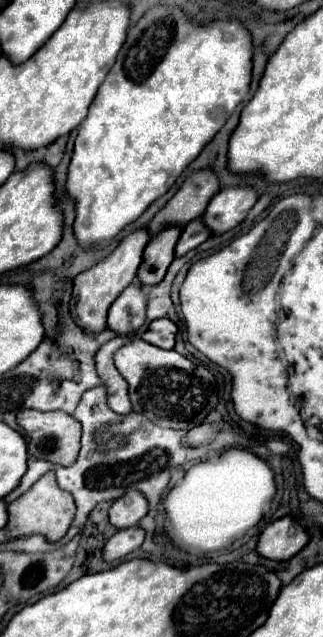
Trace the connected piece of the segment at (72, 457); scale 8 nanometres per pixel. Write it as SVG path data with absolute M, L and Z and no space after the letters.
M22 409L16 415L16 421L24 429L24 433L30 437L30 443L28 443L30 457L44 459L44 461L64 465L64 467L70 467L76 461L78 451L80 451L80 431L82 429L80 429L80 423L72 415L68 415L64 411L42 413L42 411L34 411L34 409Z

